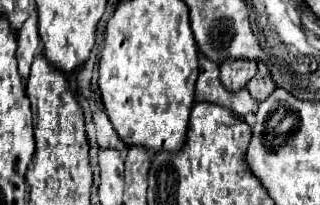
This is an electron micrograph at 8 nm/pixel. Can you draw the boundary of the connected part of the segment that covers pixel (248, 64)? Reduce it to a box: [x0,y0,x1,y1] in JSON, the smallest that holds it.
[221,60,257,90]

